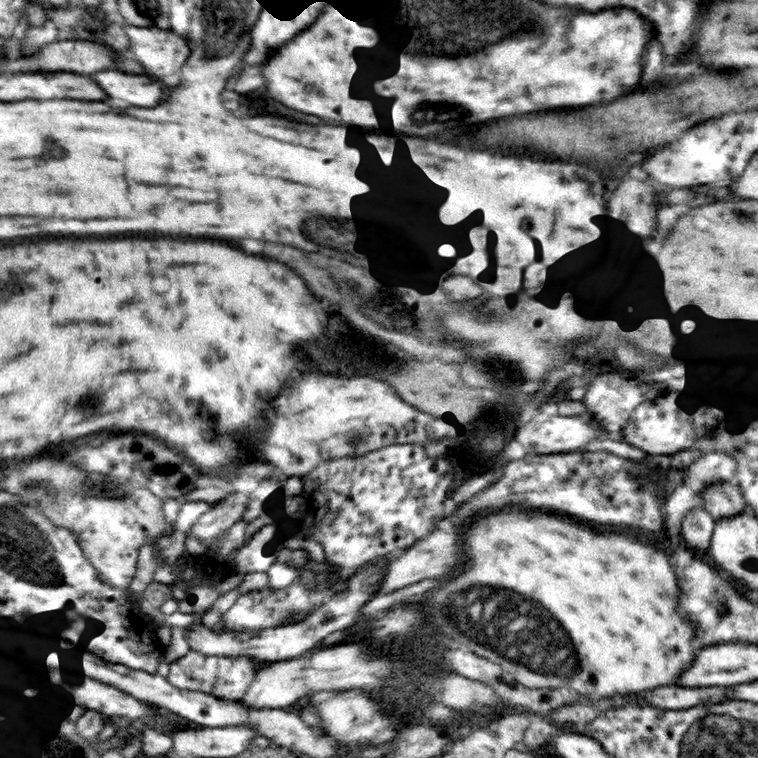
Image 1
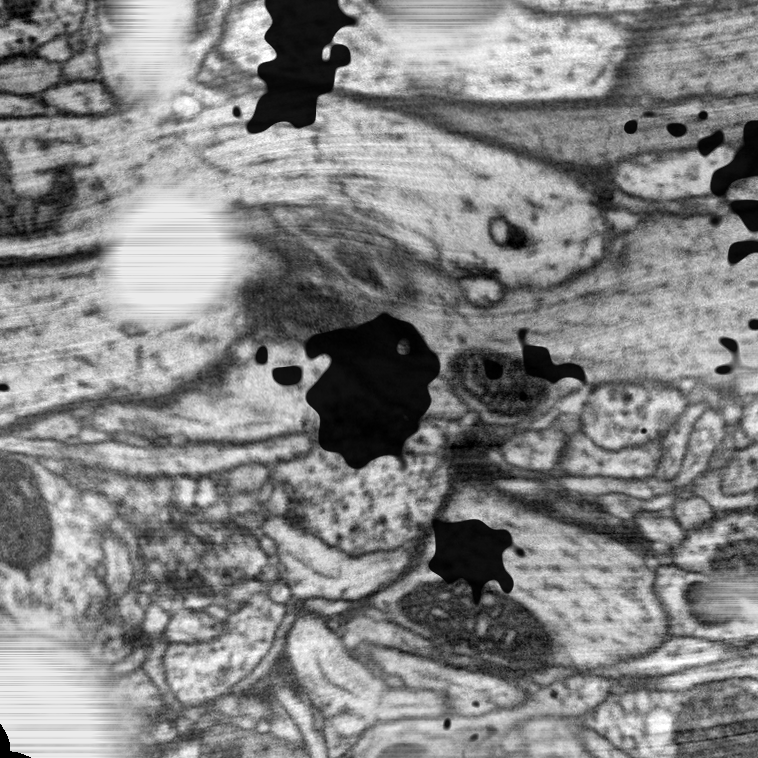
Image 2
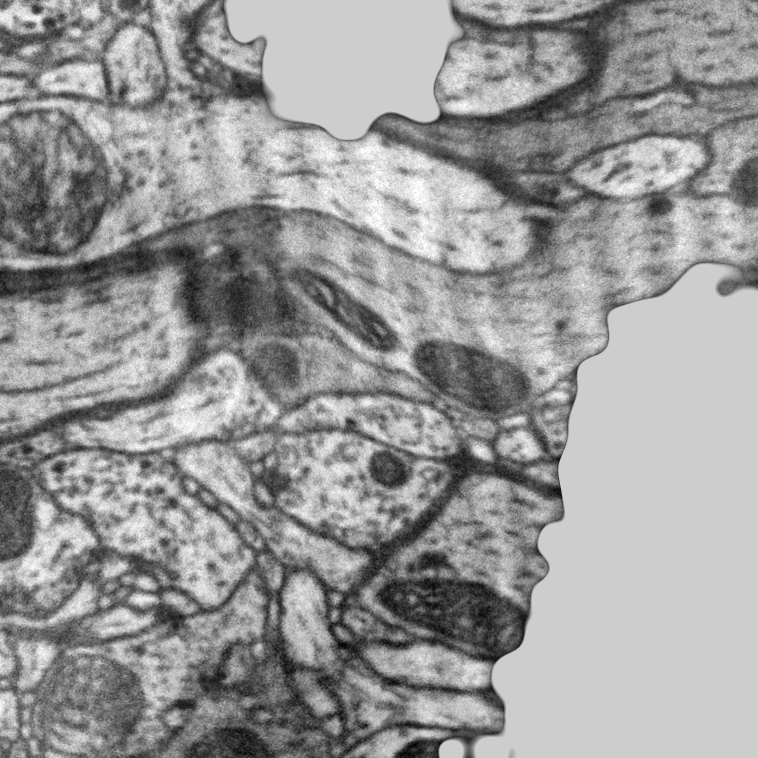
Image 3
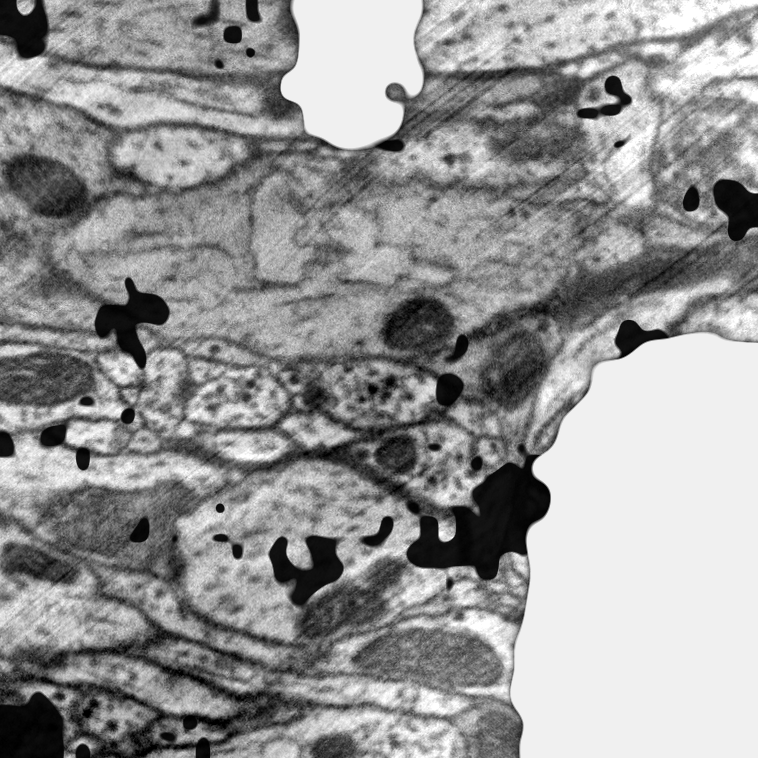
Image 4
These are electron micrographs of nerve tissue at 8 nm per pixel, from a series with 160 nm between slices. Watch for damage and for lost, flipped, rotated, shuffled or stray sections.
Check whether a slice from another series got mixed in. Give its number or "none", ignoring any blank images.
none

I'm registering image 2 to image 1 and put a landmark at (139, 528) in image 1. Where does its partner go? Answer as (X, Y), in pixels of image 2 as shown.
(139, 507)

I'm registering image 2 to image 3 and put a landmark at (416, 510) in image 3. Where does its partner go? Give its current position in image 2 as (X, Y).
(405, 511)

